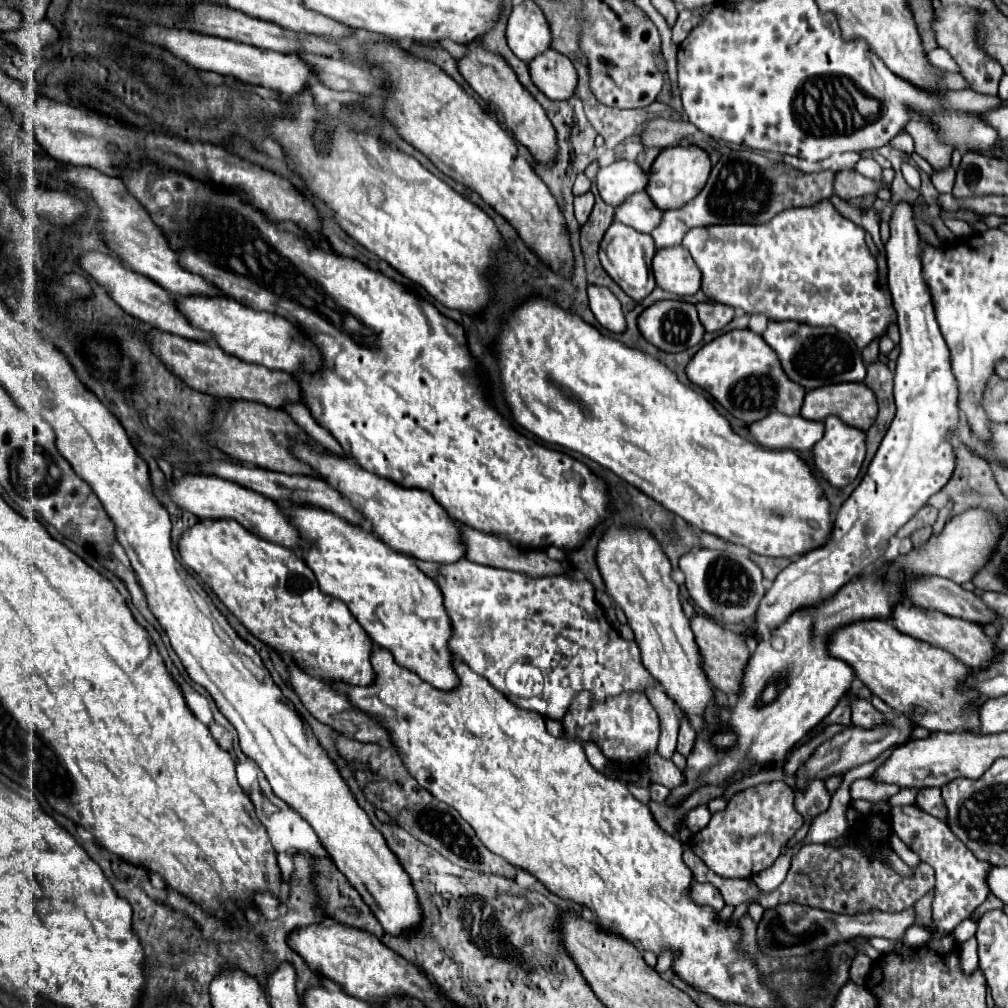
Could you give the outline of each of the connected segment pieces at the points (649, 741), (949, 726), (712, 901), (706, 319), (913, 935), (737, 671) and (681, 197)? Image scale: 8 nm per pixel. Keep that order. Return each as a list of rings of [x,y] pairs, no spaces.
[[[580,692],[574,698],[570,712],[564,716],[562,724],[570,736],[598,742],[608,760],[620,760],[628,764],[636,764],[642,758],[642,754],[656,750],[660,736],[658,716],[652,704],[644,694],[636,692],[612,696],[606,700],[606,704],[594,704],[588,692]]]
[[[858,620],[834,630],[826,636],[826,652],[850,664],[854,674],[858,674],[858,680],[892,710],[912,712],[914,706],[926,708],[926,714],[914,714],[918,726],[926,728],[926,718],[928,730],[936,732],[972,730],[978,726],[976,706],[970,706],[970,702],[978,700],[978,694],[964,694],[956,688],[956,684],[968,676],[968,668],[952,654],[898,632],[888,620]]]
[[[692,884],[692,892],[688,892],[688,896],[692,896],[694,904],[708,906],[714,912],[720,912],[722,906],[724,906],[720,892],[710,884]]]
[[[702,302],[702,304],[696,304],[696,308],[698,308],[700,322],[706,328],[706,332],[718,332],[734,318],[734,308],[726,304]]]
[[[910,926],[908,930],[906,930],[906,936],[904,936],[904,944],[908,944],[908,946],[912,946],[912,948],[920,948],[920,944],[924,944],[924,940],[928,940],[930,938],[930,934],[926,928],[922,928],[922,926]]]
[[[694,614],[690,618],[690,626],[692,626],[694,638],[696,638],[700,656],[702,656],[702,670],[704,670],[706,678],[710,680],[710,684],[720,688],[726,694],[736,694],[740,690],[740,678],[744,672],[744,666],[750,658],[750,650],[744,644],[744,638],[740,634],[734,634],[734,632],[722,628],[712,618],[700,616],[700,614]]]
[[[670,146],[670,148],[662,150],[658,154],[658,158],[654,160],[650,174],[648,174],[648,188],[644,188],[644,190],[648,192],[648,196],[660,210],[680,208],[684,204],[688,204],[688,200],[692,200],[700,194],[700,190],[704,188],[704,184],[708,180],[710,168],[712,168],[710,158],[702,148],[698,148],[698,146],[688,146],[688,148]]]

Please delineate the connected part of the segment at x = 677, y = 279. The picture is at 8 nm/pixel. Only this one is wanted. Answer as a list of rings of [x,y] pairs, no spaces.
[[[680,244],[658,250],[652,260],[652,272],[656,284],[666,292],[692,296],[700,290],[700,270]]]

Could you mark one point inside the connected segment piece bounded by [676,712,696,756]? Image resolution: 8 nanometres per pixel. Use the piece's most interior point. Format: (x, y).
(686, 737)

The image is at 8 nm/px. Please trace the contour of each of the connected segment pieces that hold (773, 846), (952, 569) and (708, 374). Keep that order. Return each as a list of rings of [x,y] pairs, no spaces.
[[[786,782],[758,784],[734,794],[724,810],[714,812],[708,826],[690,838],[690,848],[712,872],[716,872],[722,878],[752,878],[774,864],[774,860],[782,852],[782,846],[788,844],[788,840],[796,834],[796,830],[802,824],[802,816],[794,810],[794,792]]]
[[[972,508],[952,518],[938,536],[932,536],[928,540],[928,544],[922,550],[912,550],[908,556],[900,556],[892,564],[896,564],[898,568],[904,568],[904,572],[908,572],[910,576],[930,574],[930,576],[948,578],[956,584],[964,584],[964,582],[970,582],[972,576],[984,566],[984,562],[992,554],[994,544],[998,542],[1000,532],[1002,532],[1002,526],[990,516],[990,512]]]
[[[730,330],[712,342],[704,344],[688,362],[686,376],[692,384],[706,390],[718,404],[722,404],[732,416],[752,424],[772,412],[784,412],[788,416],[798,414],[806,390],[788,380],[776,352],[762,340],[762,336],[746,330]]]

